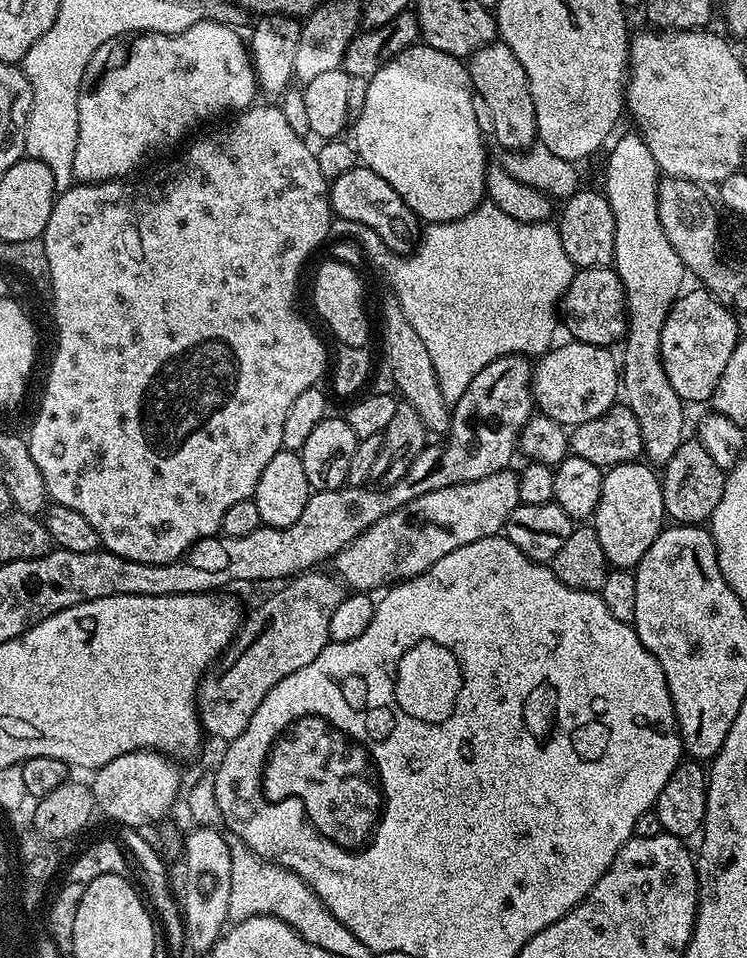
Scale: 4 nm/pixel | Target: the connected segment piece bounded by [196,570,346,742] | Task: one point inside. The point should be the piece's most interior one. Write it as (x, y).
(288, 630)

